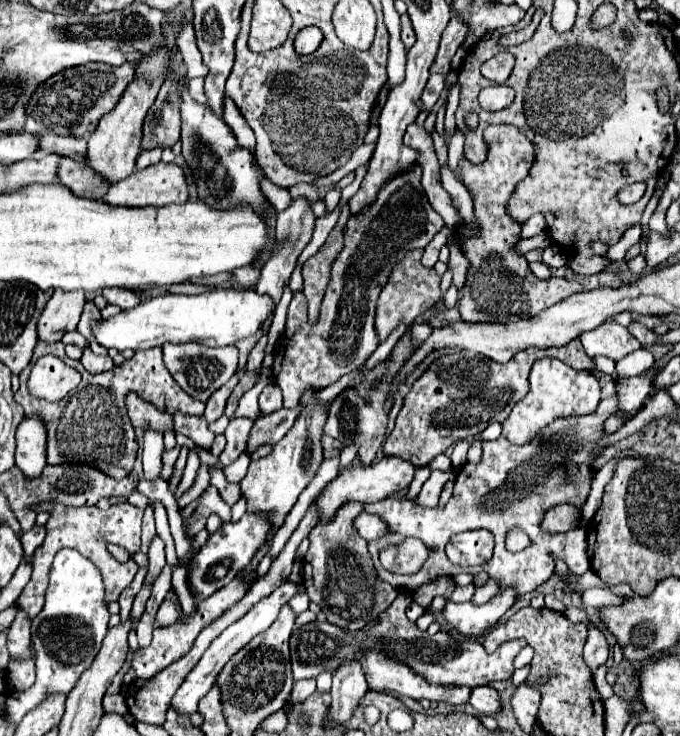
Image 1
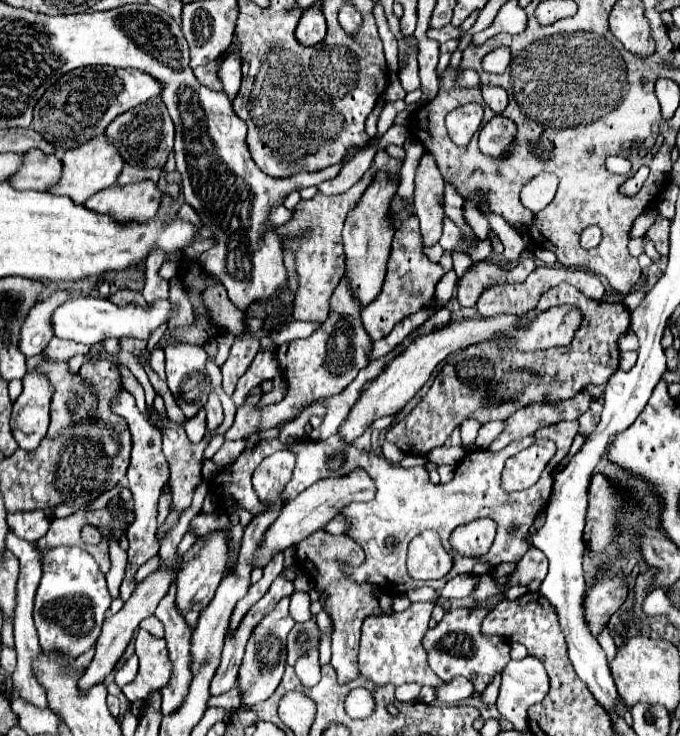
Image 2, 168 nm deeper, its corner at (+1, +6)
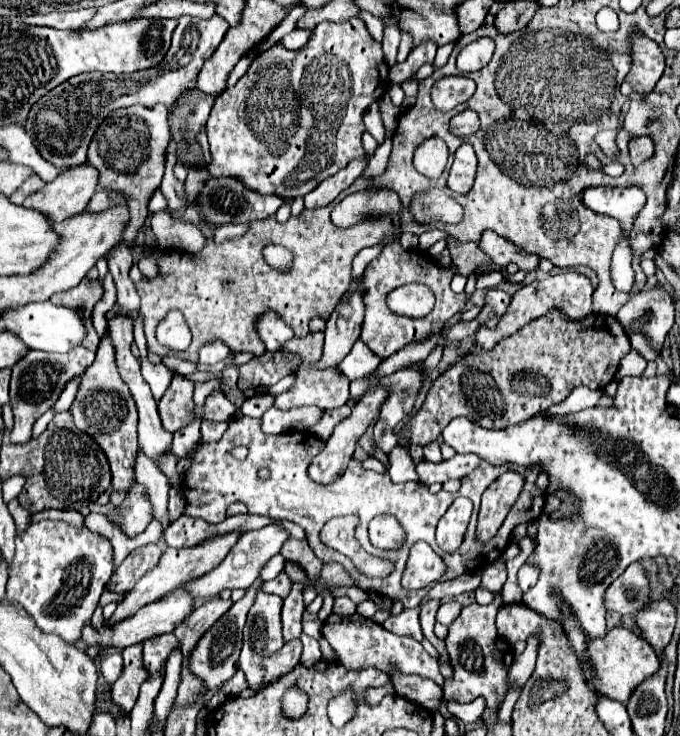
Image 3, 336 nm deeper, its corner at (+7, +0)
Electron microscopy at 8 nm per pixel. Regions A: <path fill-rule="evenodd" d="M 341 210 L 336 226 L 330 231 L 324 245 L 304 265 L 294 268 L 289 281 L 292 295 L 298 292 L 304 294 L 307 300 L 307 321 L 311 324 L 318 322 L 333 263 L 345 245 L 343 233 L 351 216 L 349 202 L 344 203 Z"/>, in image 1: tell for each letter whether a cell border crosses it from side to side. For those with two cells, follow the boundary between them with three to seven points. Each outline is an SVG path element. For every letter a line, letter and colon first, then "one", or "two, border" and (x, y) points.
A: two, border (303, 265), (301, 269), (302, 291)

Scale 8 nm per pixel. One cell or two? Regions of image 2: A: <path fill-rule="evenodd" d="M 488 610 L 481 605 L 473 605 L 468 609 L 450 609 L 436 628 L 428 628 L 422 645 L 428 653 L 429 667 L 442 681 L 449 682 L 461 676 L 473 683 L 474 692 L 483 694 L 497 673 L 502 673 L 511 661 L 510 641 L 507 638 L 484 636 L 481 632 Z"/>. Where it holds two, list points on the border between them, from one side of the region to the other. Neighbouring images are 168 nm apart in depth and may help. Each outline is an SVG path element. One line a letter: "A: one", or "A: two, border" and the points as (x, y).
A: one

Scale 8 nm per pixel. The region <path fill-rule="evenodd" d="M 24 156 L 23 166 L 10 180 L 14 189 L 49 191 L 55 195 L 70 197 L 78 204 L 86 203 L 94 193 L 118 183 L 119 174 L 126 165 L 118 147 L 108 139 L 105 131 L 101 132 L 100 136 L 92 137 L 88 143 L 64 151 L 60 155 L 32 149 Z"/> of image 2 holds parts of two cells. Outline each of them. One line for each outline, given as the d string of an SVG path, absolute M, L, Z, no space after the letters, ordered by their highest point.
M106 132L100 136L92 137L88 143L84 143L75 149L64 151L60 154L62 161L62 175L57 185L49 188L50 193L65 195L73 199L73 202L84 204L94 193L100 192L118 183L119 174L126 165L126 161L118 152L118 147L108 139Z
M32 149L24 156L23 166L10 180L14 189L49 191L49 188L57 185L62 175L59 153L48 154L39 149Z

